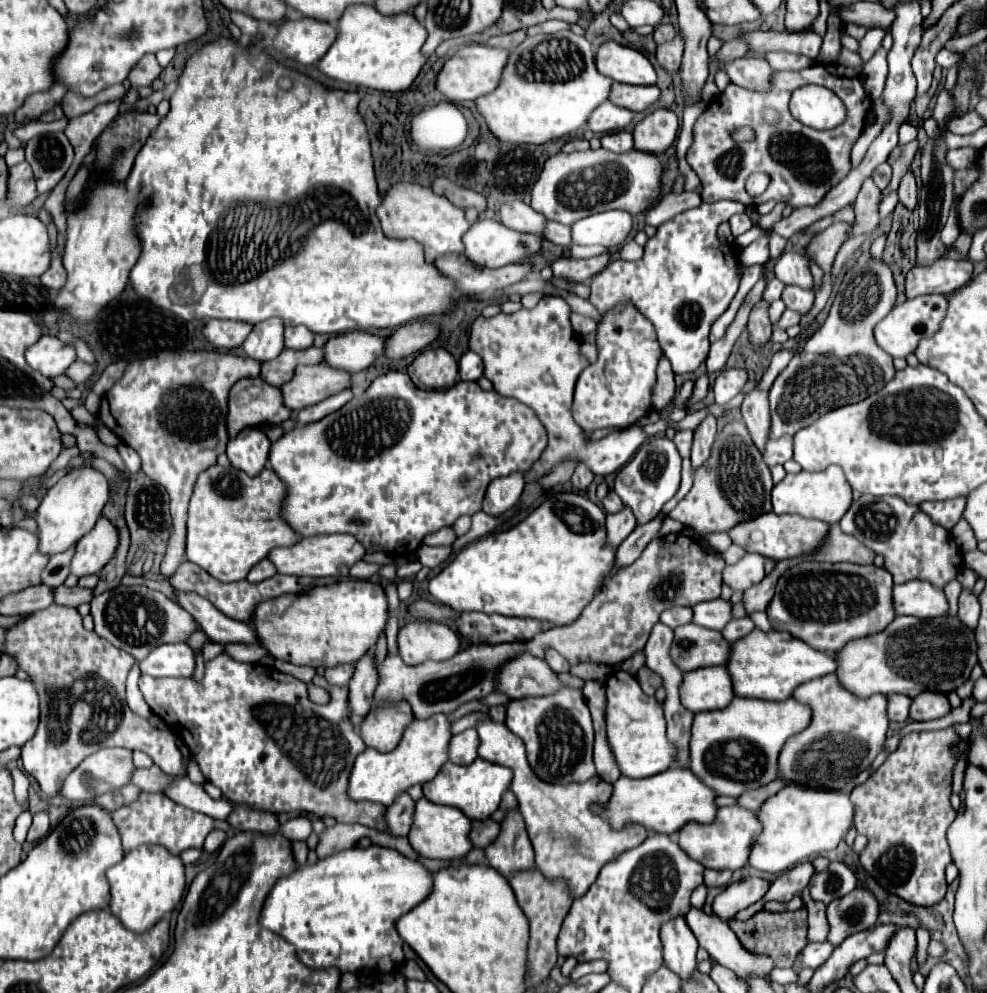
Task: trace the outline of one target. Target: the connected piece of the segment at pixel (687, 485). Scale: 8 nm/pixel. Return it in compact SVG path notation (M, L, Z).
M683 459L683 475L681 475L681 487L679 487L679 491L677 491L677 495L661 509L661 513L659 515L669 515L669 511L689 493L689 489L691 489L691 485L693 485L693 469L691 469L691 461L689 459Z

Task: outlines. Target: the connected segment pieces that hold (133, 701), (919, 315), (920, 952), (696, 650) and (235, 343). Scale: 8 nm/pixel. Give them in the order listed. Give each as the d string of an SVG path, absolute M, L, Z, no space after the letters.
M133 667L127 677L127 705L129 705L131 711L135 711L139 717L149 719L149 717L151 717L151 709L149 709L149 705L145 703L141 691L139 691L139 687L137 687L139 675L141 675L139 669Z
M921 295L917 299L907 299L905 303L895 305L891 313L875 327L877 345L891 357L907 357L909 353L915 351L921 337L929 337L933 335L933 331L937 331L941 319L945 317L945 307L947 297L943 295Z
M919 927L916 930L916 940L917 940L917 962L918 967L920 967L926 961L928 956L927 948L931 940L930 932L925 928Z
M681 625L675 629L673 659L683 671L695 671L711 665L725 665L731 655L731 643L719 633L703 627Z
M211 319L203 329L203 337L213 347L231 351L231 349L237 349L245 341L251 329L253 327L249 327L249 323L229 323L223 319Z

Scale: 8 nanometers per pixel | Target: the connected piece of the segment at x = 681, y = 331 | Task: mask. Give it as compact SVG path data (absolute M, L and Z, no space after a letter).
M715 201L715 203L701 203L695 209L687 209L673 219L661 223L657 227L655 237L651 237L645 245L645 255L639 261L611 261L601 273L593 277L591 283L591 297L589 301L599 309L599 313L609 311L613 305L629 299L639 311L653 323L661 351L669 357L671 367L677 375L695 371L709 355L709 329L717 317L721 317L731 299L739 289L739 255L731 249L731 245L721 243L717 237L717 229L725 223L733 213L745 211L745 205L739 201Z

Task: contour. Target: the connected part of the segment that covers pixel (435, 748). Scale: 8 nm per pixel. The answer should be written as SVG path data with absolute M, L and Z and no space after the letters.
M435 715L427 721L415 719L413 727L405 731L405 739L399 743L397 751L379 753L377 749L365 749L363 753L357 755L351 775L349 775L347 797L351 801L381 803L385 807L393 805L401 793L407 793L417 783L419 785L427 783L439 773L443 763L447 763L445 751L447 751L449 739L451 739L449 721L445 715Z

